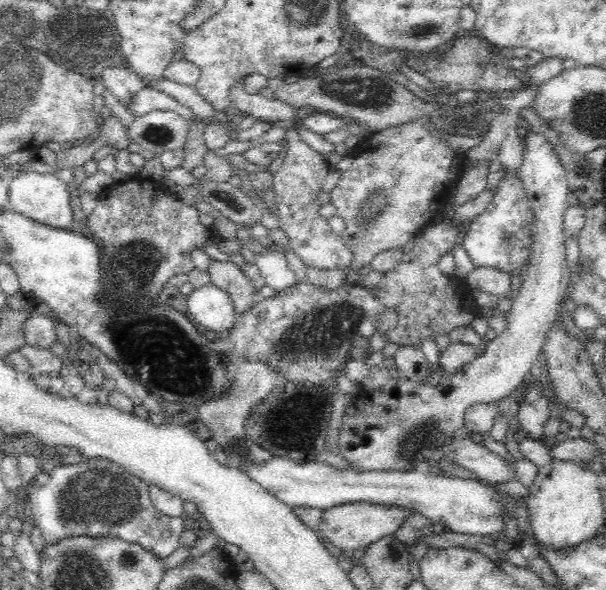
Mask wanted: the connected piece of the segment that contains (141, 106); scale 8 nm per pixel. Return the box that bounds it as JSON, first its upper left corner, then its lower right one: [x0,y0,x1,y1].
[131,88,197,123]

